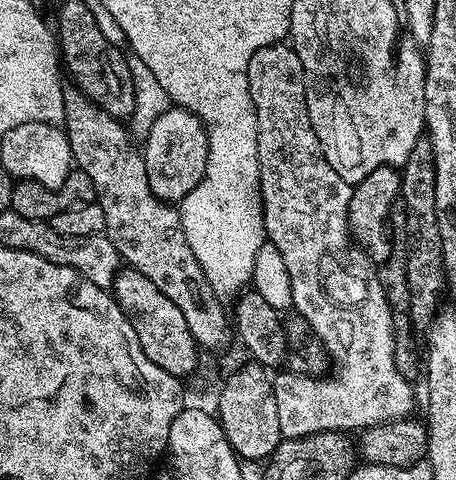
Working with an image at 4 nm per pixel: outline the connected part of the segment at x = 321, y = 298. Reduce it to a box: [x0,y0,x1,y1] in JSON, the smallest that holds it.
[248,42,414,439]

